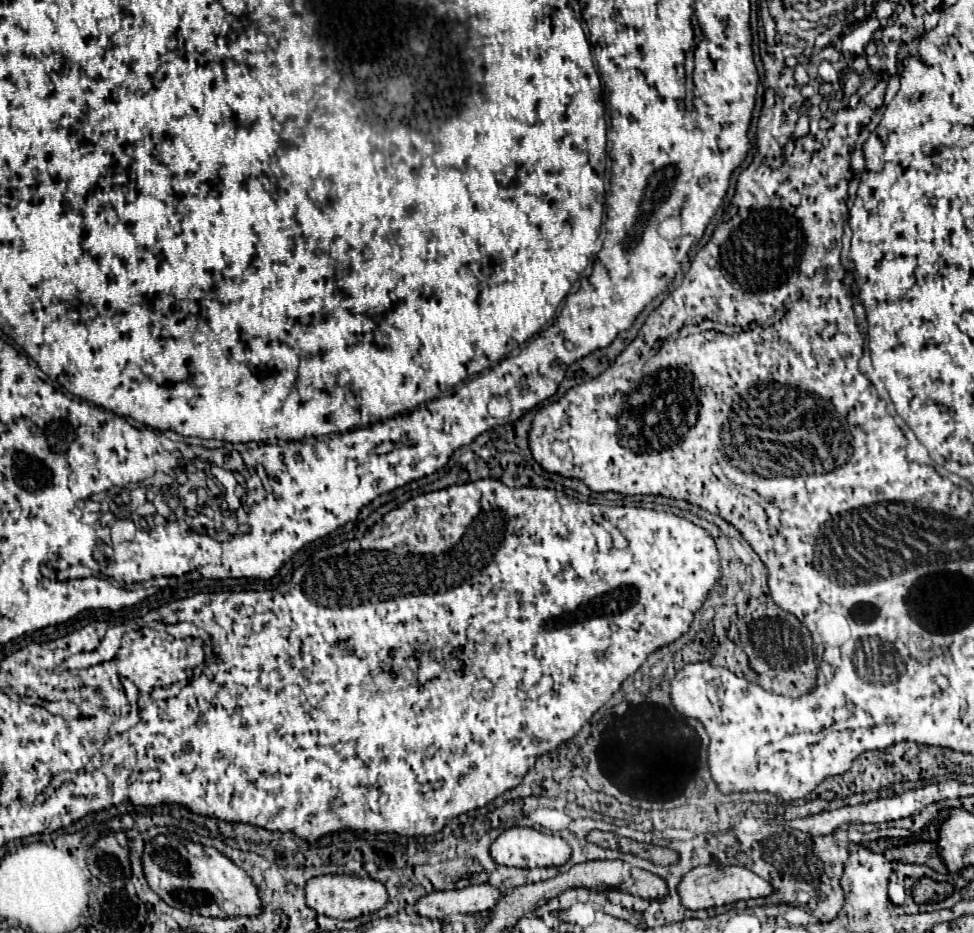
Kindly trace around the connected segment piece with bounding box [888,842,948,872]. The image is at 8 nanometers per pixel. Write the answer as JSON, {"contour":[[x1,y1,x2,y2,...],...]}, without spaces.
{"contour":[[912,842,912,844,904,844,904,846,894,846,888,850,888,856,896,862,926,864,938,872,948,872,946,866,940,862,934,842]]}

